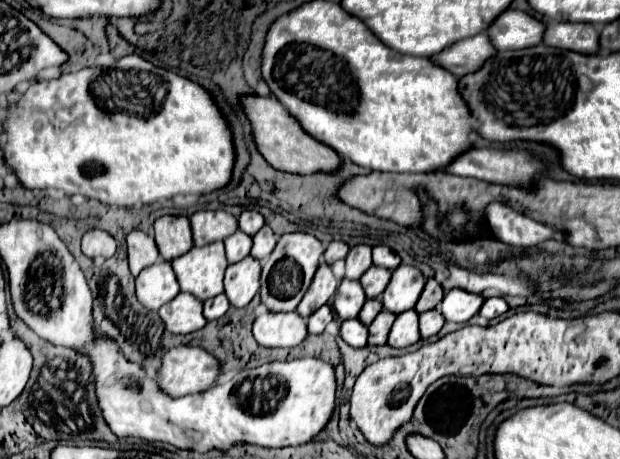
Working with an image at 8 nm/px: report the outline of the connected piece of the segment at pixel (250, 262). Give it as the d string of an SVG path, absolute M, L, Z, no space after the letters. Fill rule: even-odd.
M246 256L238 264L228 266L224 286L230 304L234 308L244 308L260 288L260 262Z

